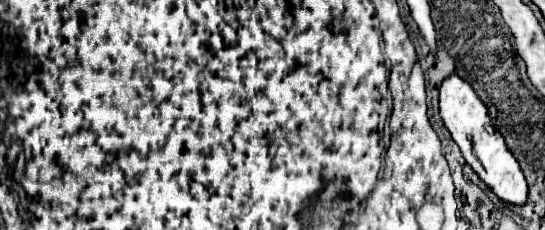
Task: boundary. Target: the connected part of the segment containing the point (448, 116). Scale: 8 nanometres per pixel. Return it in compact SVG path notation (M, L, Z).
M458 75L444 79L440 87L440 117L446 129L450 131L452 139L458 143L466 163L476 171L476 175L482 181L488 181L486 185L498 195L498 199L512 205L524 205L528 197L528 187L518 161L506 147L502 135L496 129L492 129L488 111L478 99L478 95Z

